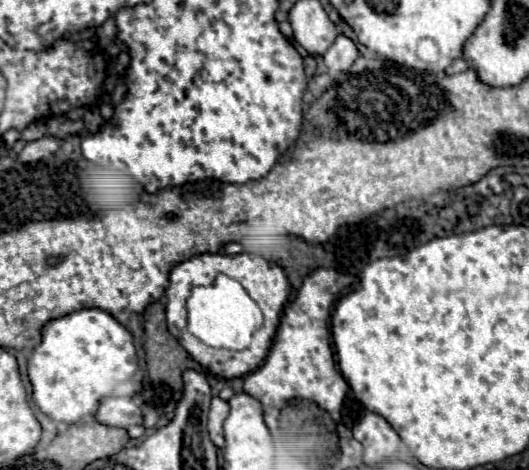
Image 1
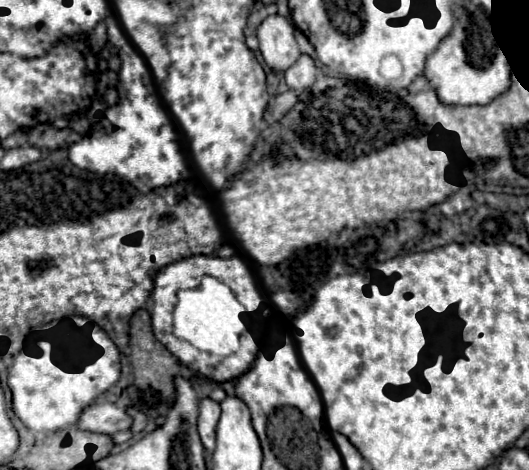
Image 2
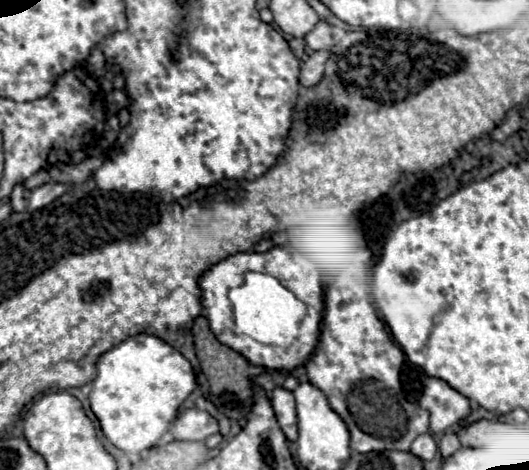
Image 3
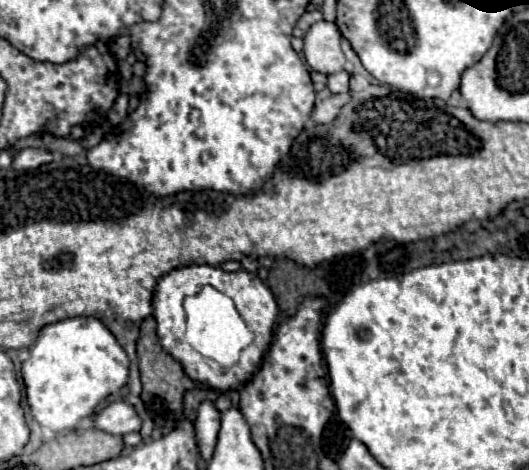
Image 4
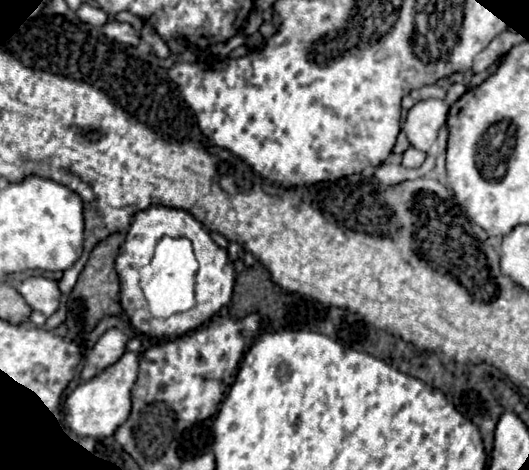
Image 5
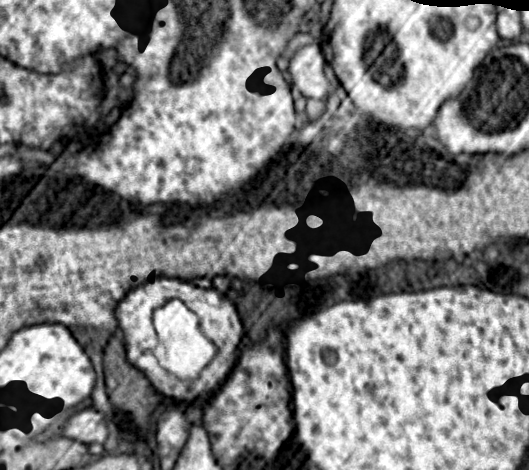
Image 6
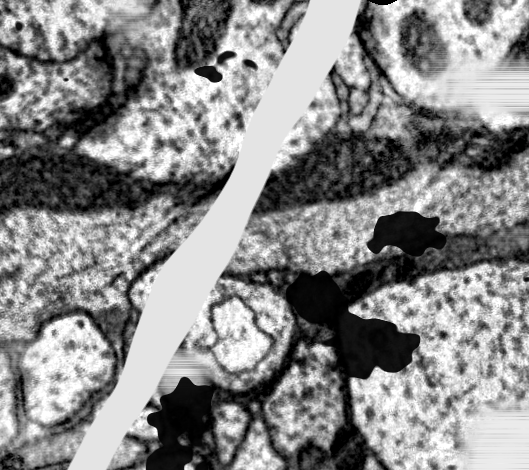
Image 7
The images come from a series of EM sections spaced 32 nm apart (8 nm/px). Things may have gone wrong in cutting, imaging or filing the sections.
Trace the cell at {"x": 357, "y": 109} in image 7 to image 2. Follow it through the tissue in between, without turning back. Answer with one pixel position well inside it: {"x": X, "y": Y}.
{"x": 301, "y": 76}

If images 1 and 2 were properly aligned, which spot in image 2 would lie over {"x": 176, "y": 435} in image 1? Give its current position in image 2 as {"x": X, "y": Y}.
{"x": 163, "y": 439}

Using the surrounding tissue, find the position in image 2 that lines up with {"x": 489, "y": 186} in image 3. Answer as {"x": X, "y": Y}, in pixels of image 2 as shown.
{"x": 429, "y": 259}

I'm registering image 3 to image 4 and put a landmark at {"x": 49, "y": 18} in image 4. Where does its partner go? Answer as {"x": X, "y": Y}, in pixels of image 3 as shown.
{"x": 21, "y": 58}

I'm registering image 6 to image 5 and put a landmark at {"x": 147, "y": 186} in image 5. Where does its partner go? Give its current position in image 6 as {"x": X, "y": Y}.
{"x": 111, "y": 278}

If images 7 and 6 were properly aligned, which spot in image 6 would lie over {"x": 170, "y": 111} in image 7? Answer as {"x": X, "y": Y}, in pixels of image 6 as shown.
{"x": 159, "y": 128}

